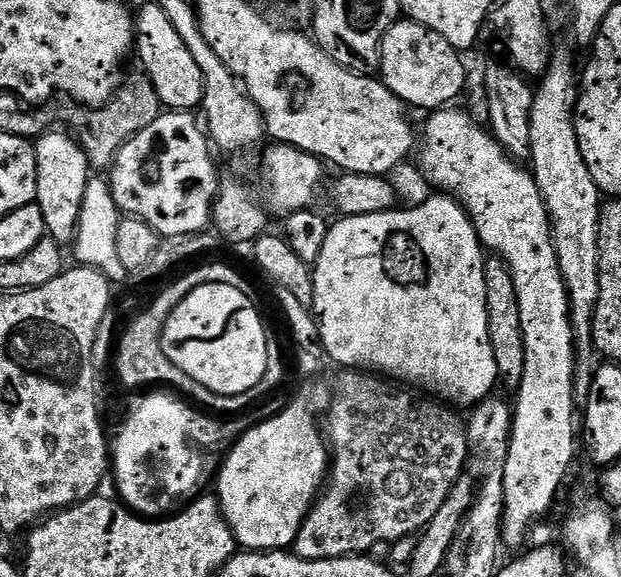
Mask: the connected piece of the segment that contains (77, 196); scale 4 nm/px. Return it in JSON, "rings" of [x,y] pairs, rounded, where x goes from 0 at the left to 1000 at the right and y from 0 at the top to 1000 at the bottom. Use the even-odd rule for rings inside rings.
{"rings":[[[74,229],[58,241],[60,255],[60,348],[72,376],[72,395],[77,411],[110,423],[124,409],[124,383],[134,360],[134,340],[140,333],[140,319],[147,307],[143,272],[130,248],[116,231],[84,232]]]}

